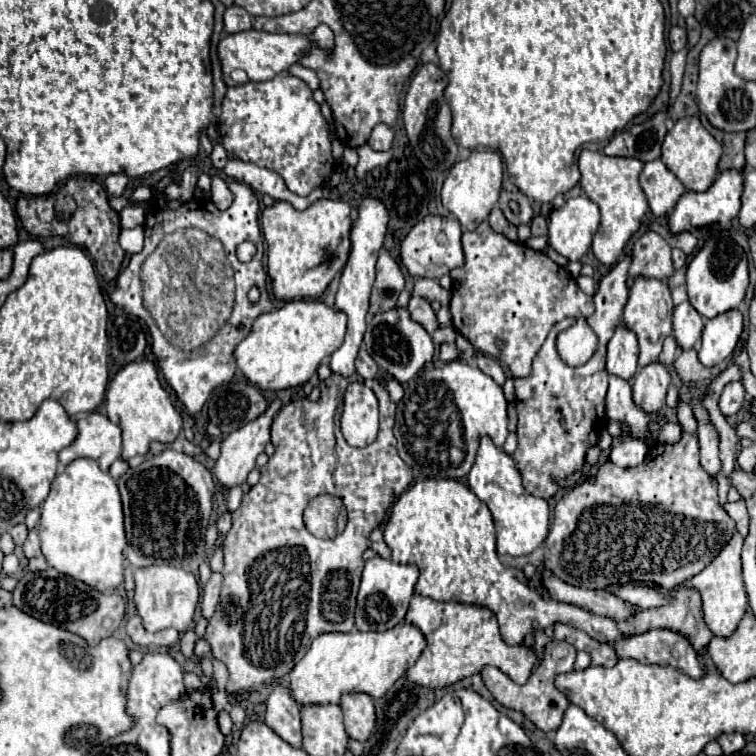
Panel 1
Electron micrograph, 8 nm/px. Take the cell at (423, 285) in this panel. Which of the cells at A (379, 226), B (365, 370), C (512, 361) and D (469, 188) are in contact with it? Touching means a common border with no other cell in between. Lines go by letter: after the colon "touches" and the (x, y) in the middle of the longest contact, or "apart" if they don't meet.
A: apart
B: apart
C: touches (450, 298)
D: apart

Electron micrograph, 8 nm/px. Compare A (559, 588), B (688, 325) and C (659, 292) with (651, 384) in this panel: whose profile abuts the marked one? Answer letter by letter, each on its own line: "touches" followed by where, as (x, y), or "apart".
A: apart
B: apart
C: touches (648, 363)

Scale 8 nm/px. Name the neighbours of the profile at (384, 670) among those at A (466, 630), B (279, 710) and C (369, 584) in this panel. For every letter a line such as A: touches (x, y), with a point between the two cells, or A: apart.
A: touches (424, 638)
B: touches (292, 694)
C: touches (378, 630)

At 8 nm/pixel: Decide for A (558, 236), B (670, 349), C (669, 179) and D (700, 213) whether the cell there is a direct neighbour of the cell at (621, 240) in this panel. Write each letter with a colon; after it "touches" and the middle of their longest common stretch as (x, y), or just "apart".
A: touches (599, 215)
B: apart
C: touches (642, 187)
D: apart

